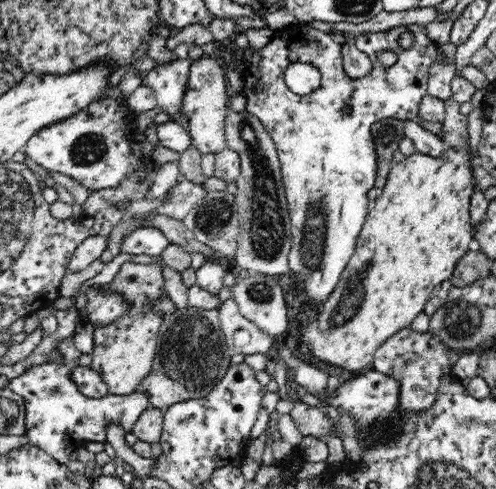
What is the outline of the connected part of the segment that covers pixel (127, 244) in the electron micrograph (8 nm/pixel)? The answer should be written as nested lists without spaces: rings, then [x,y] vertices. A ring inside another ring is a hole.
[[[138,228],[124,239],[121,252],[126,254],[146,254],[150,257],[161,256],[169,245],[169,240],[156,228]]]

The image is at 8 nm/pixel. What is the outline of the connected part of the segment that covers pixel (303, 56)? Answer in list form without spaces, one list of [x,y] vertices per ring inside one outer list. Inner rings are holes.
[[[300,21],[291,27],[275,30],[270,41],[260,49],[254,49],[249,44],[240,48],[231,41],[224,45],[225,50],[222,50],[218,58],[225,68],[240,73],[242,89],[239,94],[246,98],[247,112],[259,119],[276,144],[291,217],[289,268],[296,273],[298,279],[305,282],[305,289],[310,297],[307,310],[310,311],[315,311],[315,308],[336,288],[342,271],[356,250],[358,235],[370,212],[368,192],[375,186],[378,163],[372,126],[384,118],[394,117],[400,121],[417,119],[420,102],[427,96],[429,68],[440,54],[438,44],[428,38],[424,24],[417,24],[415,27],[400,25],[380,32],[356,34],[354,37],[356,48],[371,58],[373,69],[364,78],[352,79],[346,75],[341,53],[341,48],[347,39],[343,34],[322,32],[310,23]],[[404,30],[413,32],[415,40],[414,46],[405,51],[398,45],[398,36]],[[384,50],[396,54],[395,63],[389,67],[384,67],[378,59],[378,54]],[[294,62],[306,62],[318,68],[322,80],[318,90],[314,90],[308,96],[298,96],[287,88],[286,68]],[[347,107],[350,113],[345,114],[344,110]]]

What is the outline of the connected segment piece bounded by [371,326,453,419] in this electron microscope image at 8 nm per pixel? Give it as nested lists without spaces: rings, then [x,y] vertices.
[[[411,326],[398,330],[396,334],[376,350],[371,364],[374,371],[388,375],[400,383],[398,386],[398,415],[400,419],[410,413],[423,413],[435,402],[439,394],[442,379],[452,376],[453,365],[450,364],[451,349],[432,333],[418,332]]]

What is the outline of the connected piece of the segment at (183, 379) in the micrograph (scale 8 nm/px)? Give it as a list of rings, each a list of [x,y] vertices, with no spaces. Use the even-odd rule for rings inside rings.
[[[184,307],[163,316],[157,336],[152,371],[136,391],[144,393],[152,407],[167,409],[177,402],[204,398],[229,370],[230,348],[221,329],[219,309]]]

